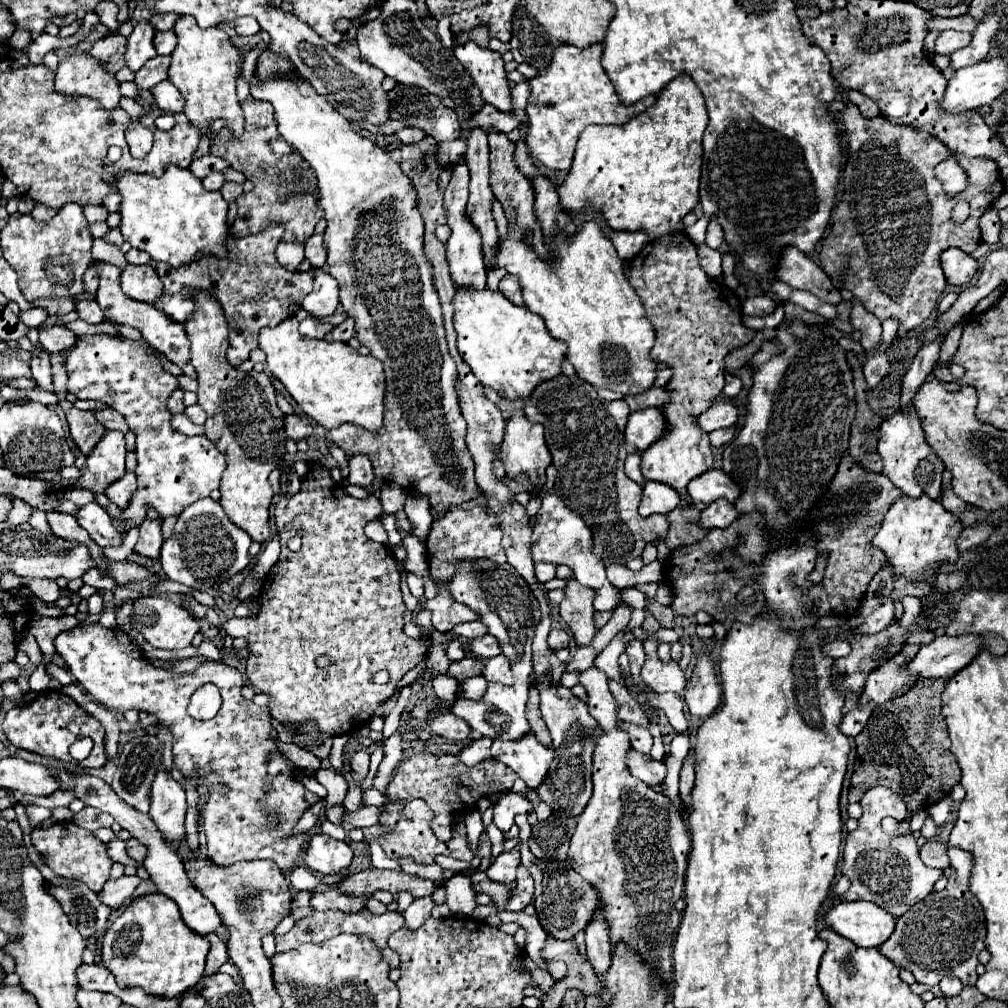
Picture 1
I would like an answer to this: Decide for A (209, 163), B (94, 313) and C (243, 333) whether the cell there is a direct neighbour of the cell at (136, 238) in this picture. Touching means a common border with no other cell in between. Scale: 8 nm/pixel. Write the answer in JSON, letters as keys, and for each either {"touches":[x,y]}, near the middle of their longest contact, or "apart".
{"A":{"touches":[194,174]},"B":"apart","C":{"touches":[198,258]}}

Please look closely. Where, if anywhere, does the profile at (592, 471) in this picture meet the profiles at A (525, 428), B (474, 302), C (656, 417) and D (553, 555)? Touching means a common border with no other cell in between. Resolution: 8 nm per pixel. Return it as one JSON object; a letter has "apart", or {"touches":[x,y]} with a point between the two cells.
{"A":{"touches":[544,433]},"B":{"touches":[542,382]},"C":{"touches":[624,427]},"D":{"touches":[587,526]}}

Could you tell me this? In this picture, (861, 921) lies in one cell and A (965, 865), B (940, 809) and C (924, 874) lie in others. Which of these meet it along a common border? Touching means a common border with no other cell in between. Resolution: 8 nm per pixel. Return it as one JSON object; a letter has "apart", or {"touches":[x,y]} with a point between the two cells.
{"A":{"touches":[891,933]},"B":"apart","C":{"touches":[875,904]}}

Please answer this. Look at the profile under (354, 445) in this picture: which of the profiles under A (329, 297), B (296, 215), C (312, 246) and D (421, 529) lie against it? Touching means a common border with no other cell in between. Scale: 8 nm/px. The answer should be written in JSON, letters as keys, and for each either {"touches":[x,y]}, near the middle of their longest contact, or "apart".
{"A":{"touches":[337,284]},"B":{"touches":[294,149]},"C":{"touches":[324,241]},"D":{"touches":[426,497]}}

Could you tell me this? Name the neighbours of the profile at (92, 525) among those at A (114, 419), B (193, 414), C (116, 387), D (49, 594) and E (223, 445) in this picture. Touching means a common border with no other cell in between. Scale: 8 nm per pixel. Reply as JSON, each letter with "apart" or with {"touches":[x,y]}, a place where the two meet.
{"A":"apart","B":"apart","C":{"touches":[117,527]},"D":"apart","E":"apart"}

